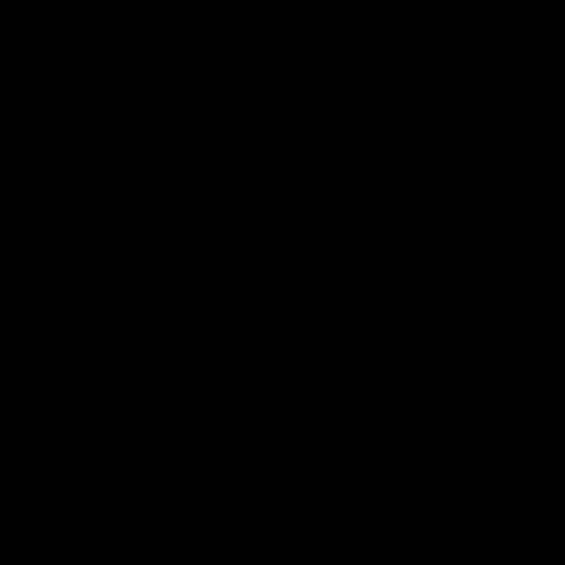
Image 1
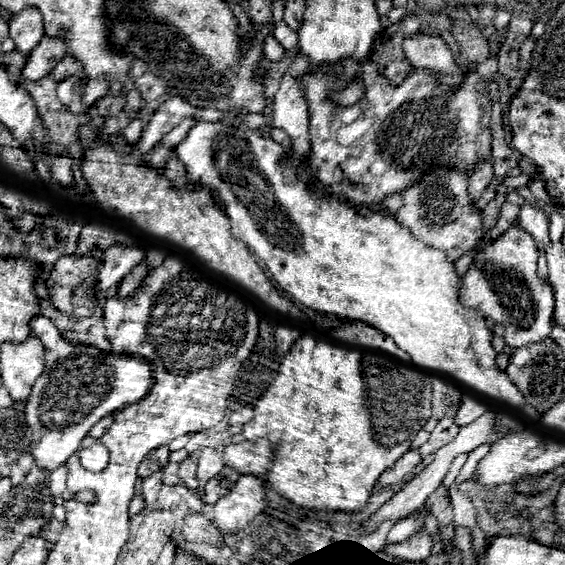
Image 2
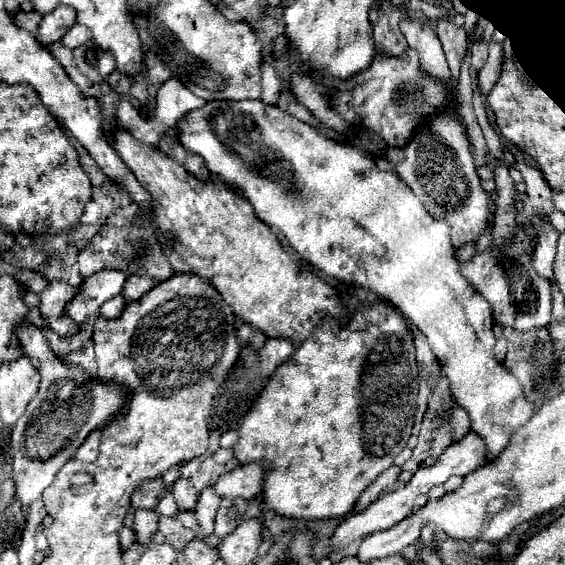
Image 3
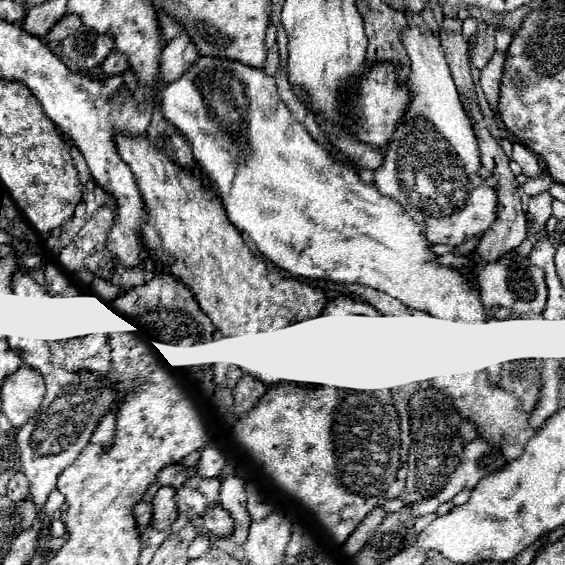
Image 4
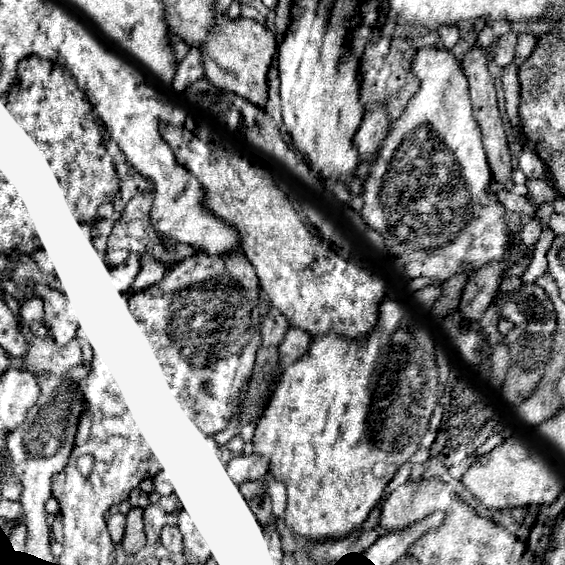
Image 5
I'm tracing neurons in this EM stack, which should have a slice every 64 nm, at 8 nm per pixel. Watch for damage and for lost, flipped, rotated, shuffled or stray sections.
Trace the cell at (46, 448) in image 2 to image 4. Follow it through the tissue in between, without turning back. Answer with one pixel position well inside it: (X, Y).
(54, 437)

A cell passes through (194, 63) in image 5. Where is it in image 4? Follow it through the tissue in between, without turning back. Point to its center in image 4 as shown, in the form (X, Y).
(179, 55)

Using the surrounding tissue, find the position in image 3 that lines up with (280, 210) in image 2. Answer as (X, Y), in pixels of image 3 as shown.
(301, 177)

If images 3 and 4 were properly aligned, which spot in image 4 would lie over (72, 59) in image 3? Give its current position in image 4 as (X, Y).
(65, 47)

